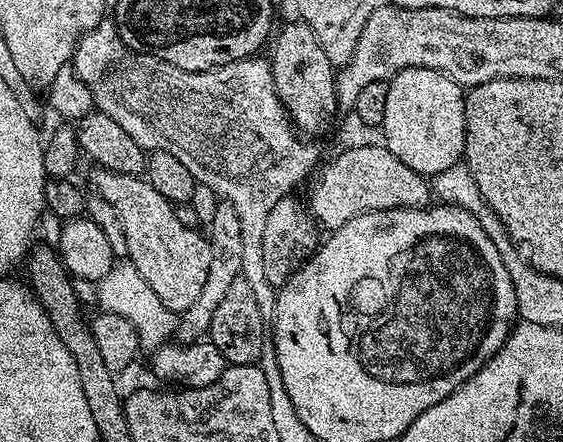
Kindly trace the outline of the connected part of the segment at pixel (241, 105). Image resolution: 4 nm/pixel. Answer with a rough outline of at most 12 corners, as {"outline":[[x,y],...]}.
{"outline":[[80,37],[70,65],[145,152],[178,156],[242,227],[275,323],[262,235],[317,169],[260,56],[183,70]]}

